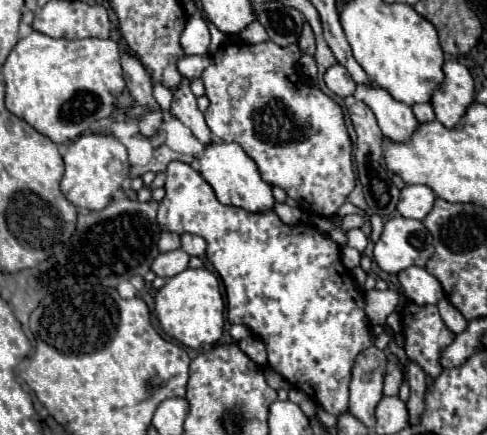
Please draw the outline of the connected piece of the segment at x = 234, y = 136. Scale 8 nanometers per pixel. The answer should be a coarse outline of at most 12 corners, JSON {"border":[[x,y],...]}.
{"border":[[223,44],[201,74],[217,140],[331,218],[355,188],[341,106],[301,50]]}

